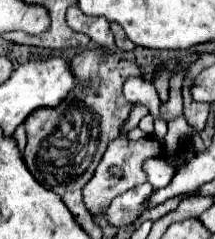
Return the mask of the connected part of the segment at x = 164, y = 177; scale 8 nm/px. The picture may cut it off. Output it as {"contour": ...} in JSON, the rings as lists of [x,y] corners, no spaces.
{"contour":[[[156,157],[144,163],[144,171],[148,175],[148,183],[152,183],[156,189],[162,189],[170,183],[170,177],[174,177],[176,165],[172,165],[164,157]]]}

